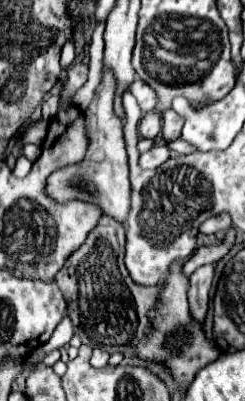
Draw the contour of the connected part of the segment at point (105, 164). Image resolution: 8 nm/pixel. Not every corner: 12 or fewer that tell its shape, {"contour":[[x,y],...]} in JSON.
{"contour":[[114,76],[84,110],[82,162],[56,168],[46,196],[82,200],[126,224],[128,154]]}

